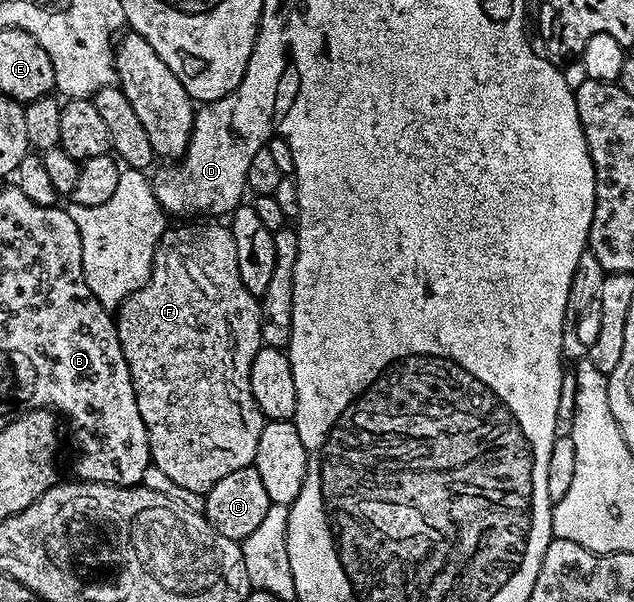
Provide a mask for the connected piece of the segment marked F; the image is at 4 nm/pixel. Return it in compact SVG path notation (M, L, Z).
M175 224L164 229L159 246L155 248L155 258L151 264L151 278L136 293L126 297L119 306L117 328L121 351L129 363L129 371L133 379L137 411L141 411L141 419L145 419L145 427L149 431L152 466L165 471L165 475L169 475L169 479L173 479L173 483L177 483L177 487L185 487L194 493L206 495L219 480L225 478L225 475L250 466L257 455L257 439L261 439L265 418L263 412L257 407L257 403L253 399L253 391L249 387L249 367L253 367L253 359L257 355L257 351L264 346L261 339L260 302L245 287L245 283L241 283L241 271L237 267L237 243L233 243L233 235L226 224Z

